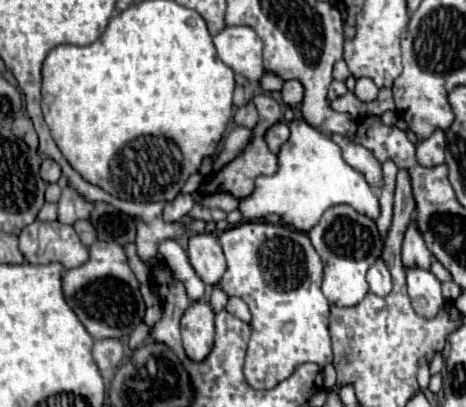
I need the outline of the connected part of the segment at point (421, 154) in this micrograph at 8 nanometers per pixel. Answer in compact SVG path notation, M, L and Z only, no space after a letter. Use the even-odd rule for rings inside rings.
M437 129L429 139L417 145L417 163L423 167L435 167L443 163L445 155L445 133Z

